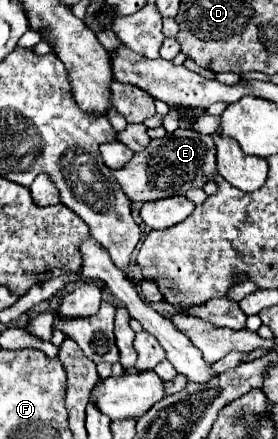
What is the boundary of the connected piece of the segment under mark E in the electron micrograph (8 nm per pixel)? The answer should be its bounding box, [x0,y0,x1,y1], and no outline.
[112,128,216,202]

